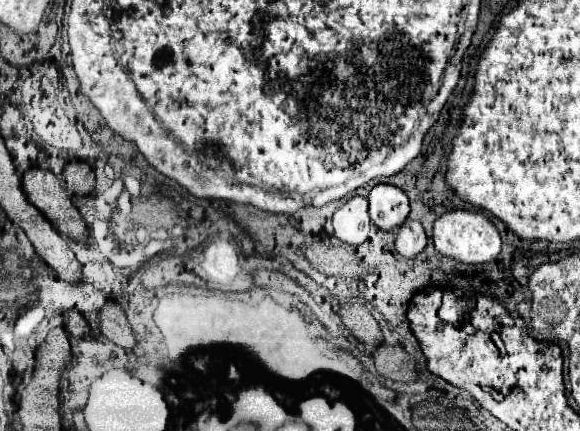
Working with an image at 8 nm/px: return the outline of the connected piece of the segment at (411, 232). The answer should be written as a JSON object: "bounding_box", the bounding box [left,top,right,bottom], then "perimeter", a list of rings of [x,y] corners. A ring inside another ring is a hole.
{"bounding_box":[395,219,427,257],"perimeter":[[[407,219],[395,231],[395,249],[403,257],[415,257],[415,255],[419,255],[423,251],[425,243],[427,243],[427,237],[425,237],[425,231],[423,231],[423,227],[421,227],[419,221]]]}

